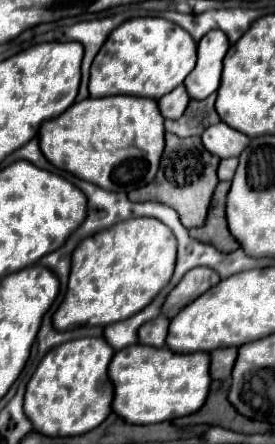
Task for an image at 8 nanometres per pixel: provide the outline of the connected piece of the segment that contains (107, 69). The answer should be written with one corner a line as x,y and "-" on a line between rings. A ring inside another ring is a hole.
137,17
121,23
91,65
89,95
137,95
149,99
161,99
165,93
185,81
197,61
197,43
179,25
161,17

